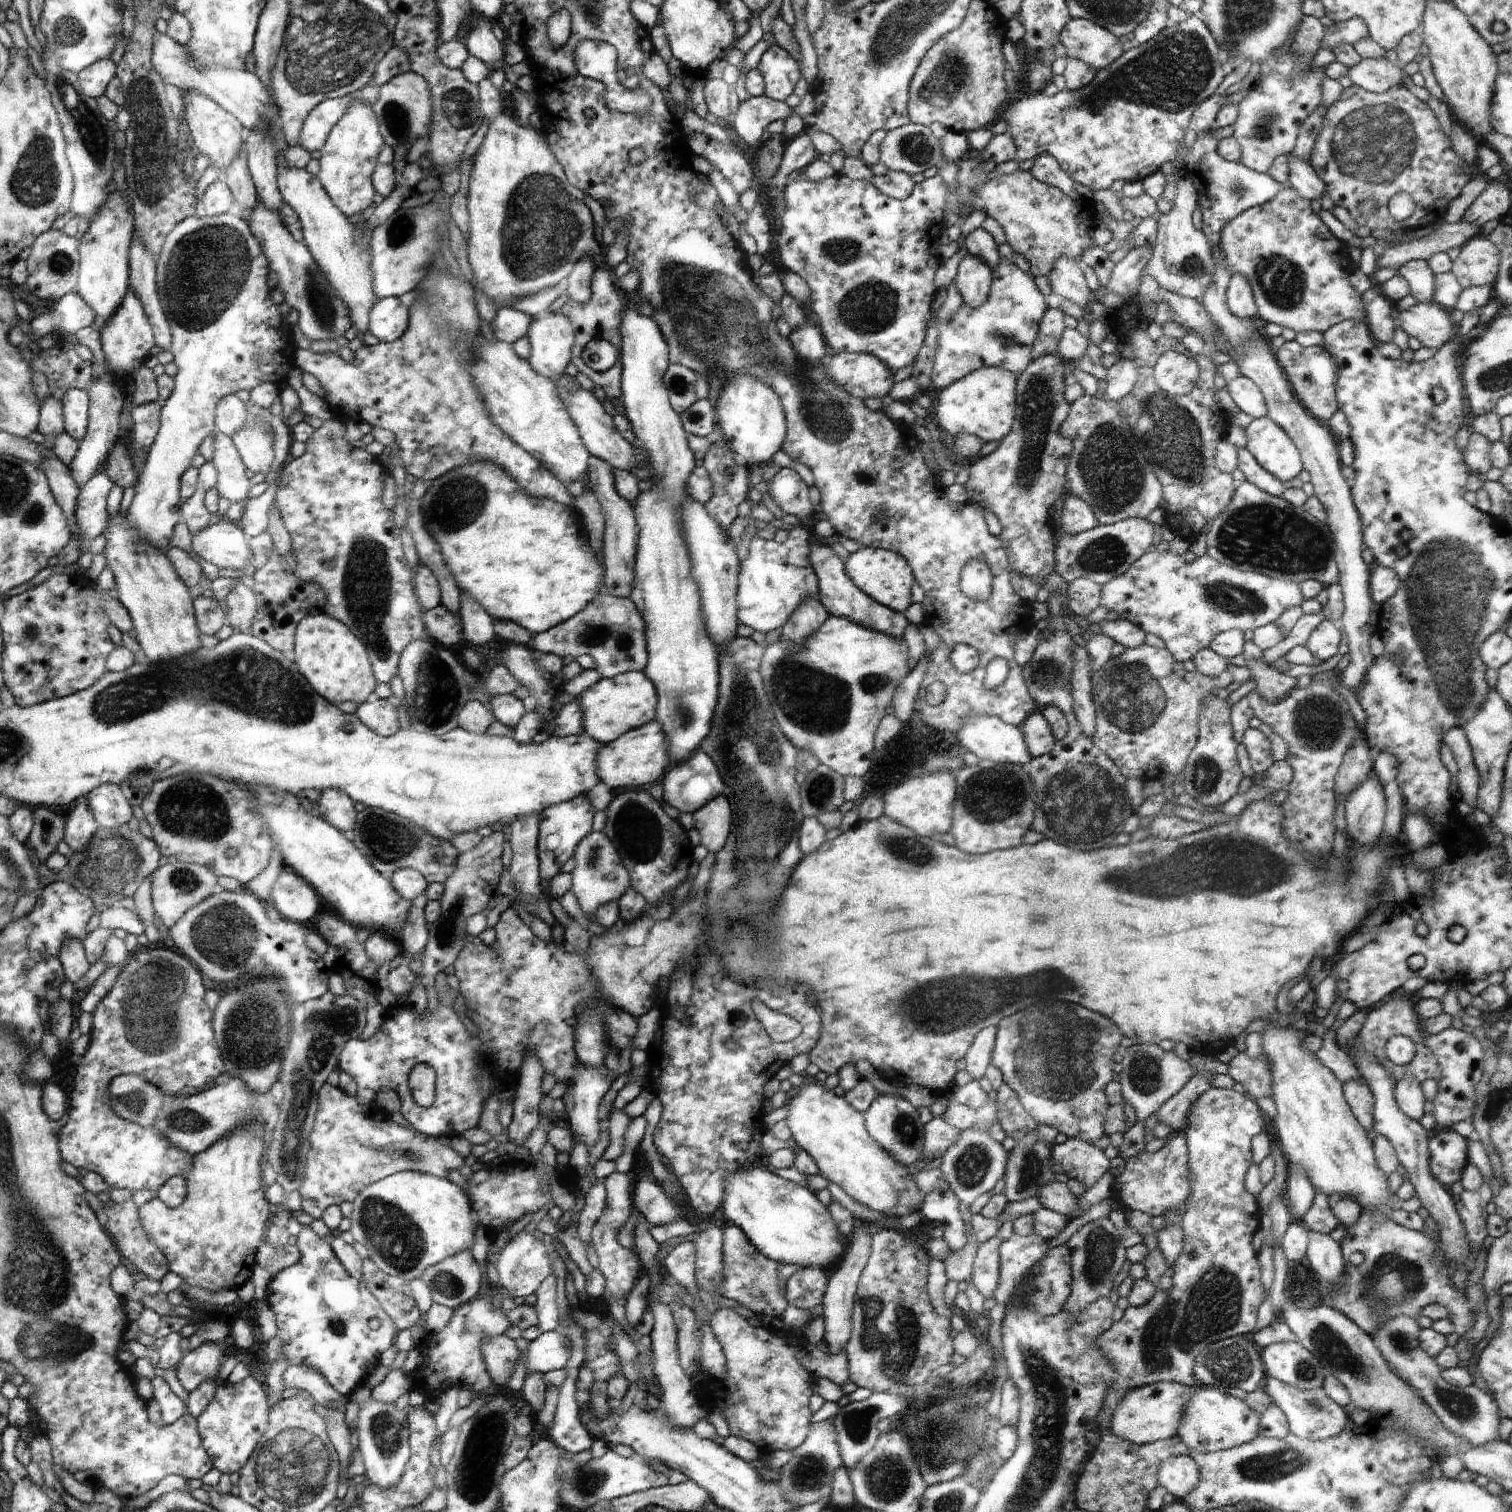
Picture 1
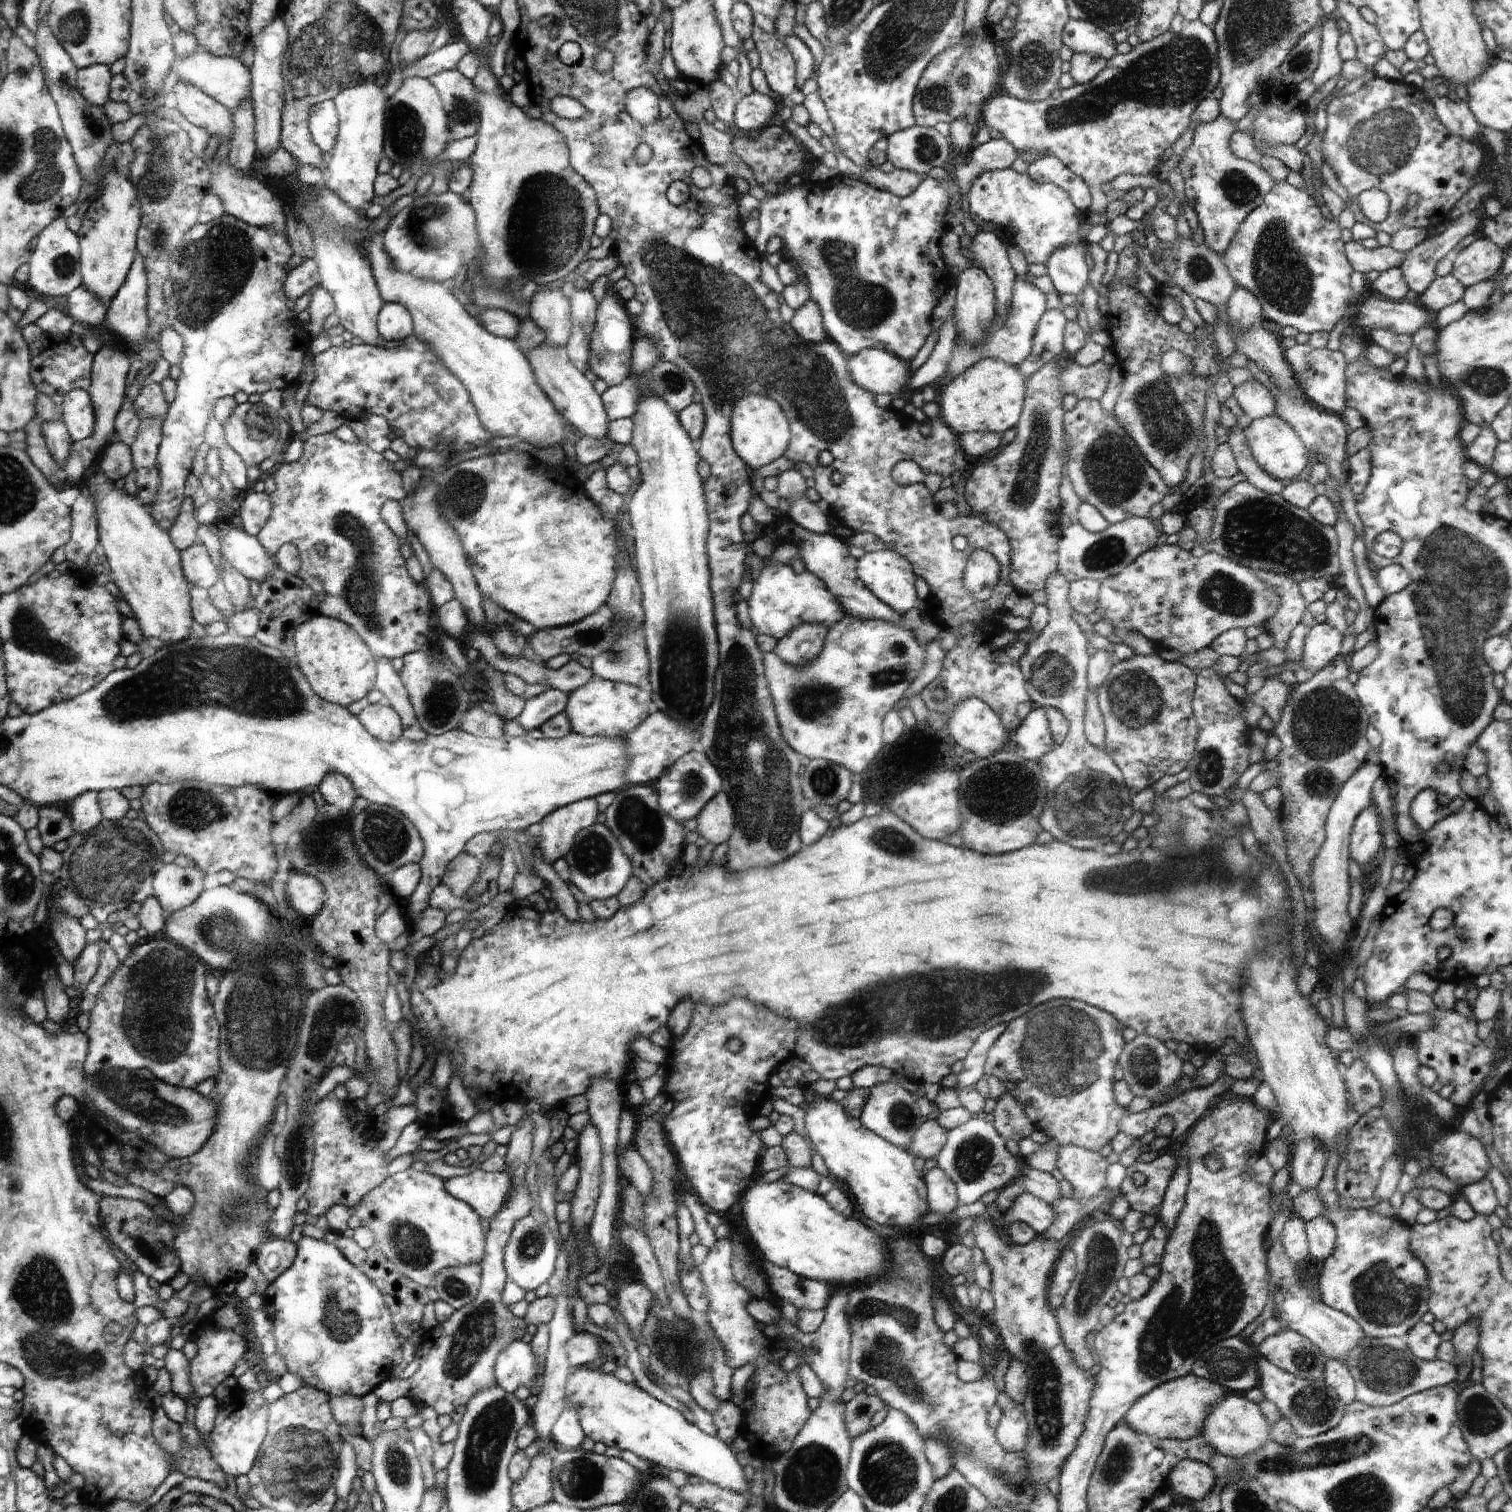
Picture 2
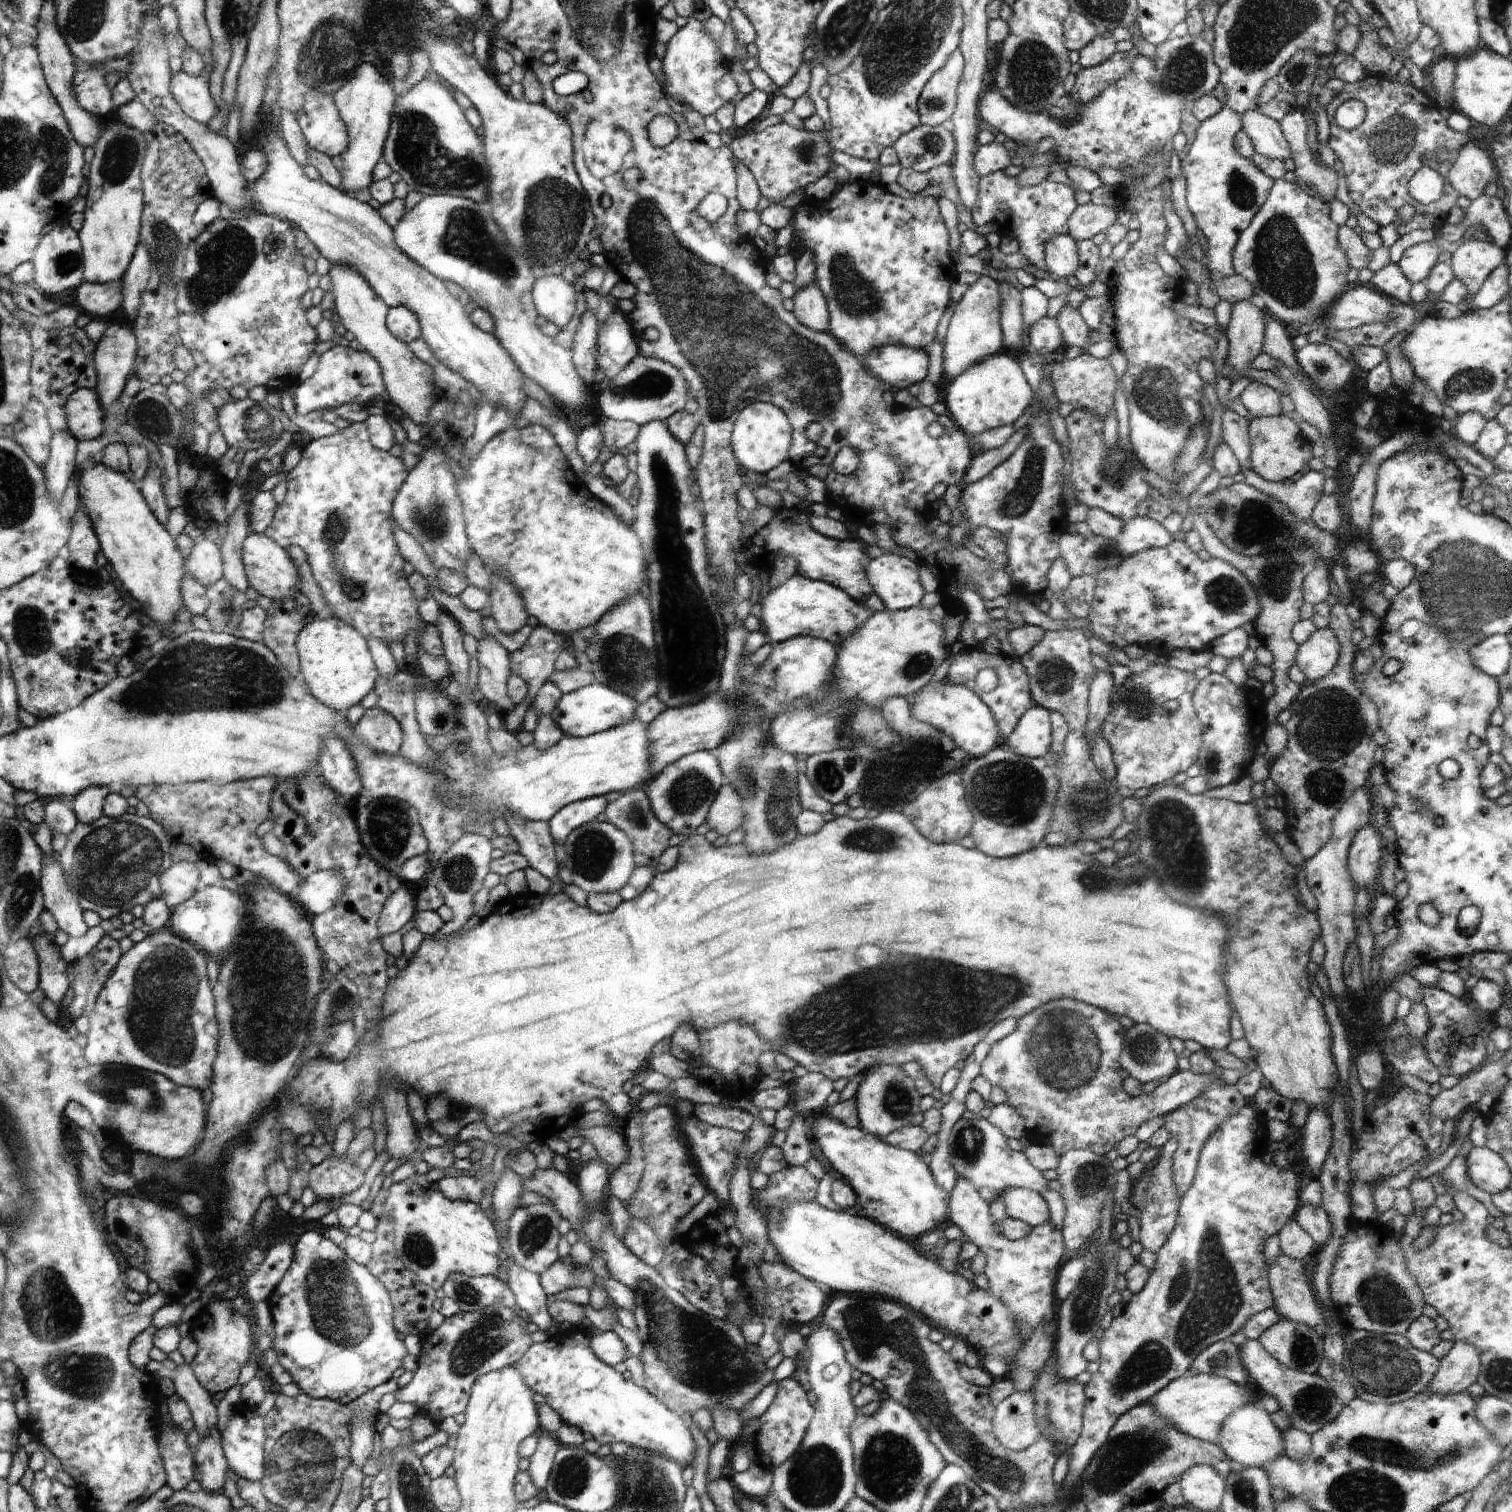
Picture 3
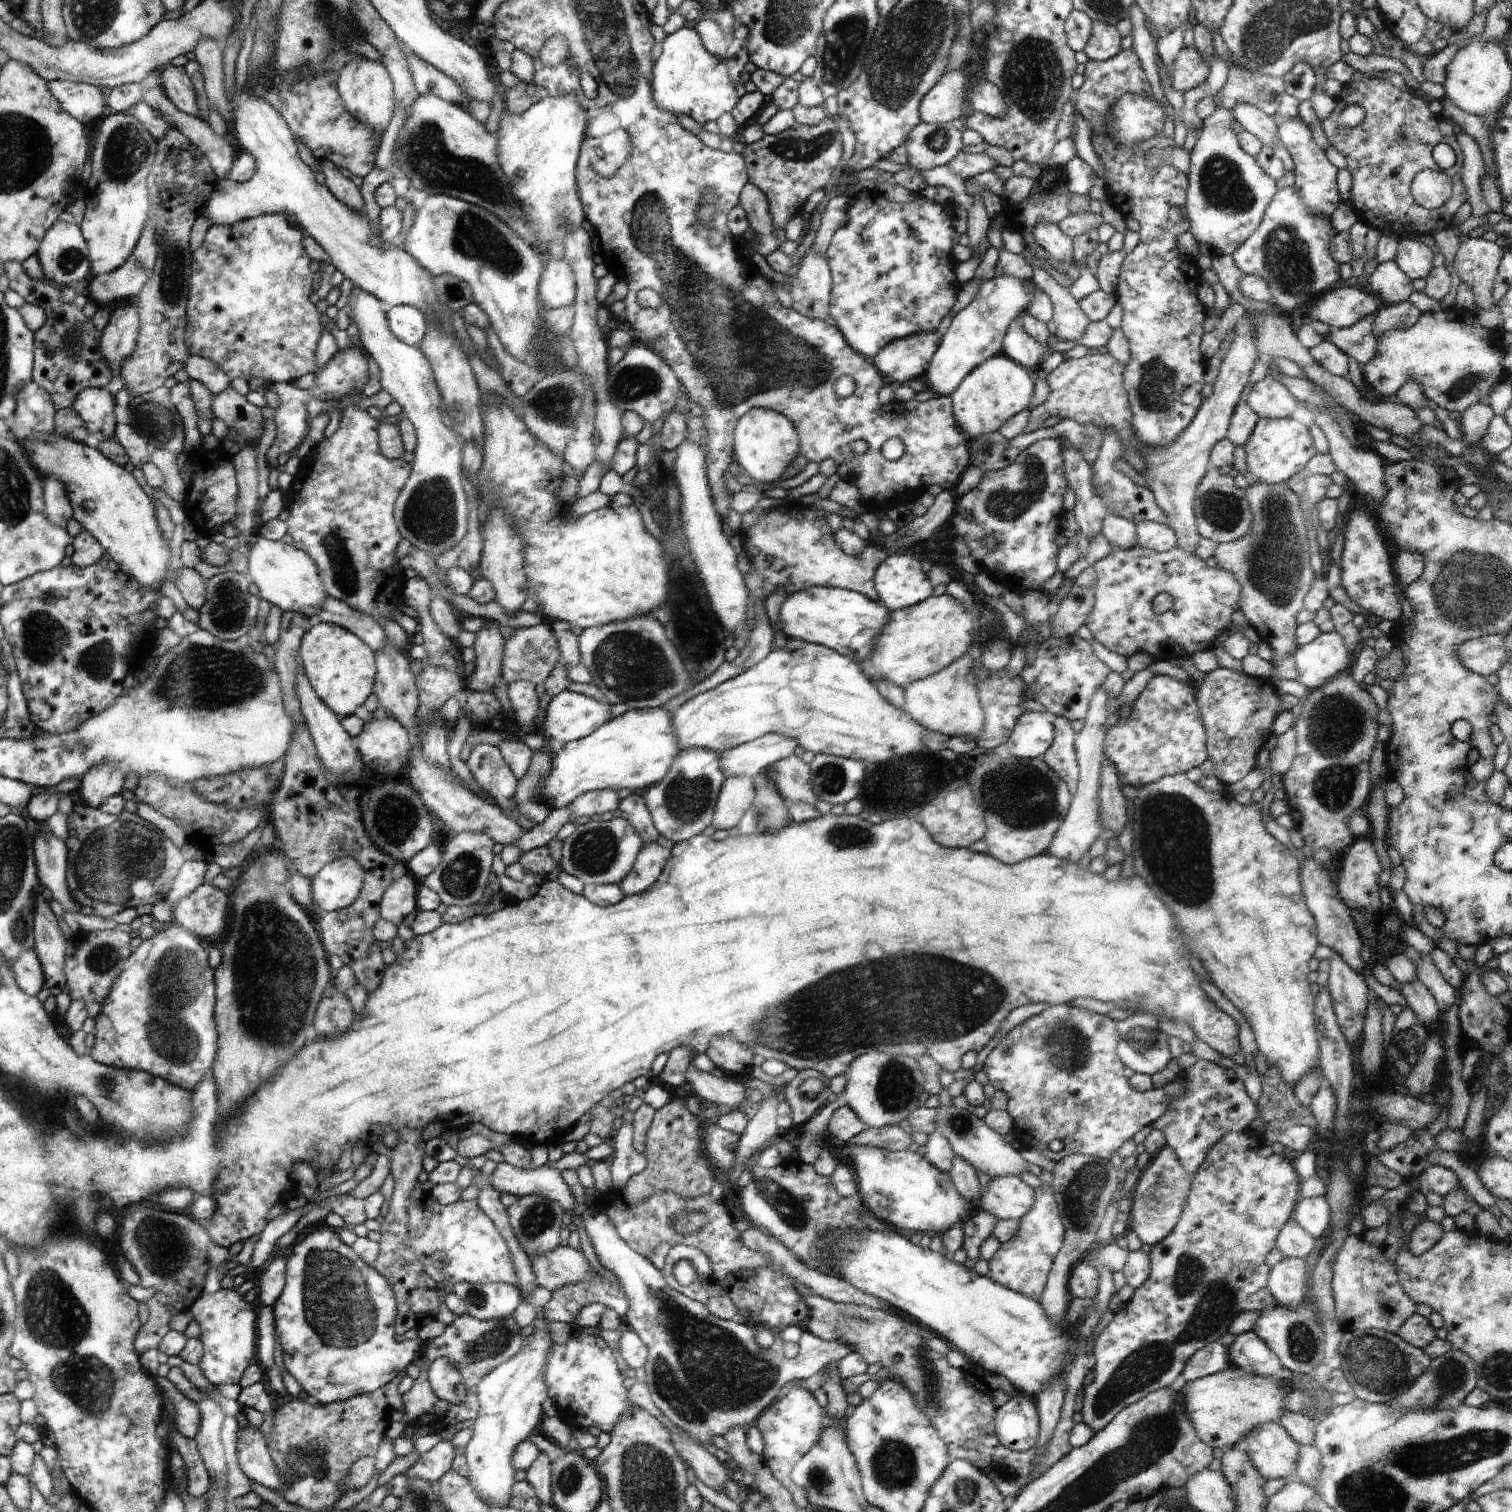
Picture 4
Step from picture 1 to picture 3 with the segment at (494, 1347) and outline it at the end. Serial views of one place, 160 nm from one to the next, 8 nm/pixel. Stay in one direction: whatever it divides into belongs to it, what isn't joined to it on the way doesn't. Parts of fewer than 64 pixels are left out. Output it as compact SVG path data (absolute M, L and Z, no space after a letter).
M575 1329L566 1334L556 1336L530 1346L522 1358L518 1358L512 1368L516 1368L522 1376L522 1380L530 1390L536 1390L546 1399L546 1404L554 1410L565 1423L576 1426L582 1433L592 1434L593 1440L600 1445L624 1443L628 1447L650 1450L658 1456L664 1456L674 1462L686 1462L692 1460L692 1454L696 1452L696 1446L692 1439L691 1431L661 1399L656 1398L644 1388L638 1388L636 1384L622 1378L618 1370L608 1366L598 1358L590 1348L590 1337L584 1331Z

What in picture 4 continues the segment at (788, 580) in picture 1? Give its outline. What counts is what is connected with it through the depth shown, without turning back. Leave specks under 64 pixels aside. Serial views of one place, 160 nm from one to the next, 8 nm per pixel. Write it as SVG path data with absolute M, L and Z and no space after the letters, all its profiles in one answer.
M817 585L787 595L780 608L779 624L788 639L820 644L860 663L876 650L882 628L890 620L890 612L880 602L854 591Z

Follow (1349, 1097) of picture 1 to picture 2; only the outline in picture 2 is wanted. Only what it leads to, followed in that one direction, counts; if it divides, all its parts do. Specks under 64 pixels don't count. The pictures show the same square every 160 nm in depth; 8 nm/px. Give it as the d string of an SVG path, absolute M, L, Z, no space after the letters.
M1357 1056L1346 1070L1344 1084L1353 1098L1353 1110L1360 1117L1381 1106L1380 1082Z

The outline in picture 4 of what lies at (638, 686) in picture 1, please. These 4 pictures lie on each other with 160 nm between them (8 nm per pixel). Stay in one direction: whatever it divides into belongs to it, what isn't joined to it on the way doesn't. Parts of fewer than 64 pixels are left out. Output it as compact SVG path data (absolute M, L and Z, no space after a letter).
M563 691L548 704L539 733L563 744L581 740L610 720L611 707L598 698Z

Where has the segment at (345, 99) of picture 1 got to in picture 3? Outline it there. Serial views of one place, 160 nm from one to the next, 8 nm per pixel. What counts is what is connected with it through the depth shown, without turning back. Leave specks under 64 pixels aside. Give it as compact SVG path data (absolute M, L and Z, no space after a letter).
M313 91L306 99L305 108L296 115L296 120L309 148L328 155L330 159L345 153L349 134L333 94Z

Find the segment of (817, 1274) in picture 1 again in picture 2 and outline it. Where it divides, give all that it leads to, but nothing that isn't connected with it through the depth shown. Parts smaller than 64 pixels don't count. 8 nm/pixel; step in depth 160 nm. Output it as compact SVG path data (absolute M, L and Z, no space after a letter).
M765 1260L762 1264L776 1299L785 1300L796 1309L824 1310L826 1308L830 1294L824 1282L797 1276L794 1272Z

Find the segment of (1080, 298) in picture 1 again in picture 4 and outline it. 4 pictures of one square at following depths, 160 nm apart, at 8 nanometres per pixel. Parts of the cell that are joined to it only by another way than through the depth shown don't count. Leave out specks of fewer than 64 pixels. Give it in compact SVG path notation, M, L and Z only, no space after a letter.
M1038 222L1033 230L1033 238L1048 254L1048 260L1070 262L1073 260L1073 238L1060 231L1056 224Z

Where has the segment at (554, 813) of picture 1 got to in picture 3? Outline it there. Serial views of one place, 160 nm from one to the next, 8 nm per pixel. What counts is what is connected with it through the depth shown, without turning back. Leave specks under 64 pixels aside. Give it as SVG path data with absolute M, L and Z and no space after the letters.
M598 796L571 803L558 810L558 813L547 822L553 843L565 846L566 838L574 830L592 822L598 814L604 812L604 808L608 808L606 798Z

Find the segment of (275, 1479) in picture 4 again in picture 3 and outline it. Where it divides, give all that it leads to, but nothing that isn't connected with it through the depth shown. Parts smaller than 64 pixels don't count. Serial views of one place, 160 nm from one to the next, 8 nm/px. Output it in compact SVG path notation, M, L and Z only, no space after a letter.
M241 1406L234 1410L226 1428L221 1432L221 1444L229 1470L238 1477L260 1481L264 1475L264 1442L266 1428L264 1419L258 1415L259 1406Z

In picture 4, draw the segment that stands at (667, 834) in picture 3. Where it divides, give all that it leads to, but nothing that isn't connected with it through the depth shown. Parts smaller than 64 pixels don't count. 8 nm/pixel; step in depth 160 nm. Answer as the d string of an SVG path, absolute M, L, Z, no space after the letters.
M632 793L621 800L615 815L624 818L626 822L630 823L630 826L634 827L634 830L638 831L644 846L656 842L660 836L660 832L654 827L646 802L640 794Z

